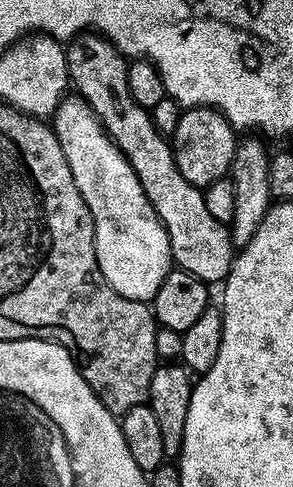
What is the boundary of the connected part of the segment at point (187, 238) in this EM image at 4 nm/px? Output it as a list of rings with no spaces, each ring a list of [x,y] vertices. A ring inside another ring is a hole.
[[[92,31],[77,36],[67,46],[66,52],[68,76],[75,92],[84,97],[86,103],[90,103],[96,117],[104,124],[108,136],[134,167],[154,211],[164,223],[164,230],[170,239],[173,262],[200,281],[223,282],[232,269],[234,256],[229,226],[210,215],[201,186],[186,183],[182,171],[178,171],[169,138],[156,129],[151,112],[142,108],[132,97],[128,82],[129,62],[125,54],[107,37]]]

